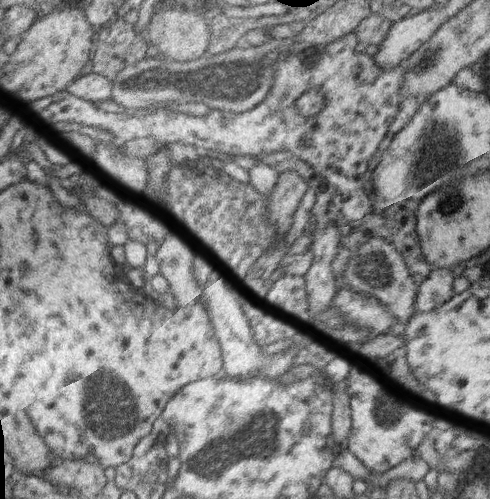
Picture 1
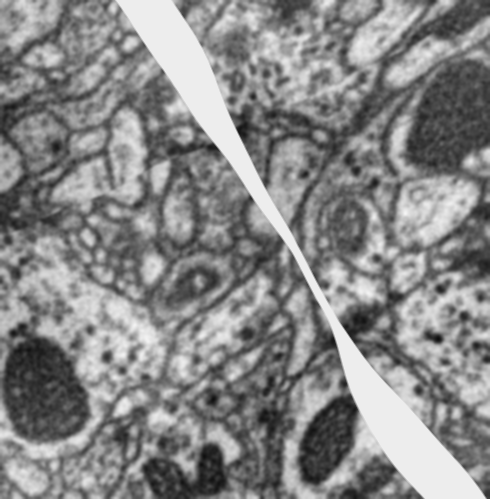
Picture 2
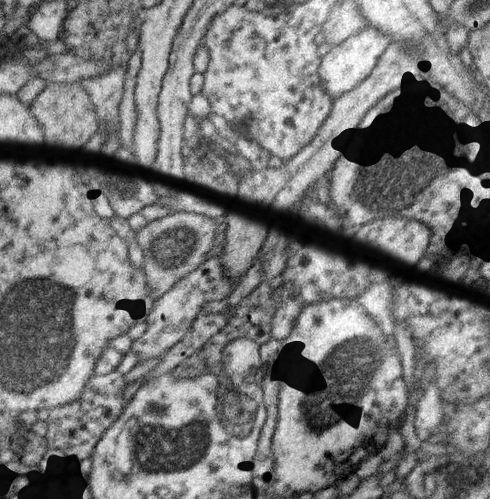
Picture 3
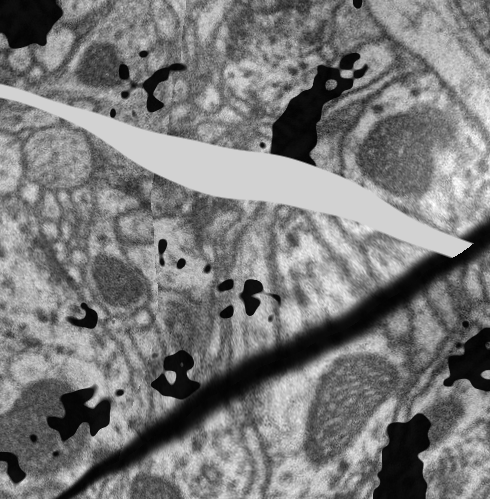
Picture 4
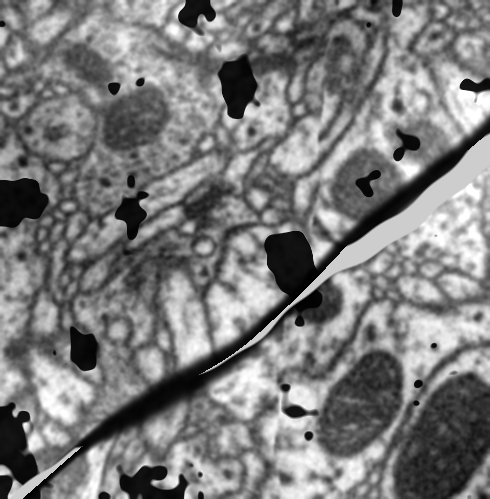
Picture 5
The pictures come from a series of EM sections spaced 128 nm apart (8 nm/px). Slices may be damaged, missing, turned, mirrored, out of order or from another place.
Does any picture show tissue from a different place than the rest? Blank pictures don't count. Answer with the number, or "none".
none

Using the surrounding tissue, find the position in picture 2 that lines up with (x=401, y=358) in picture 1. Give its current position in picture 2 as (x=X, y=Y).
(x=380, y=337)

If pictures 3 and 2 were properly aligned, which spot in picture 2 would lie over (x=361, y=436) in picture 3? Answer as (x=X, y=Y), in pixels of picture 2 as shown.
(x=364, y=475)

